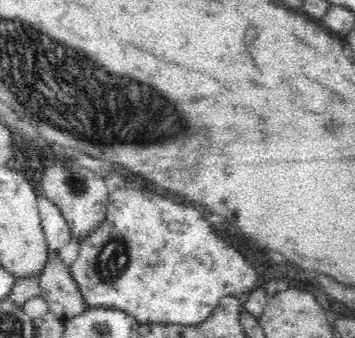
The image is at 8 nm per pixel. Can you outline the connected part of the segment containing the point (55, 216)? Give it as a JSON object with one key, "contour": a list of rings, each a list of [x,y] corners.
{"contour":[[[43,195],[38,197],[37,202],[41,226],[49,245],[49,254],[58,254],[59,248],[63,248],[65,244],[71,242],[72,230],[54,202]]]}

